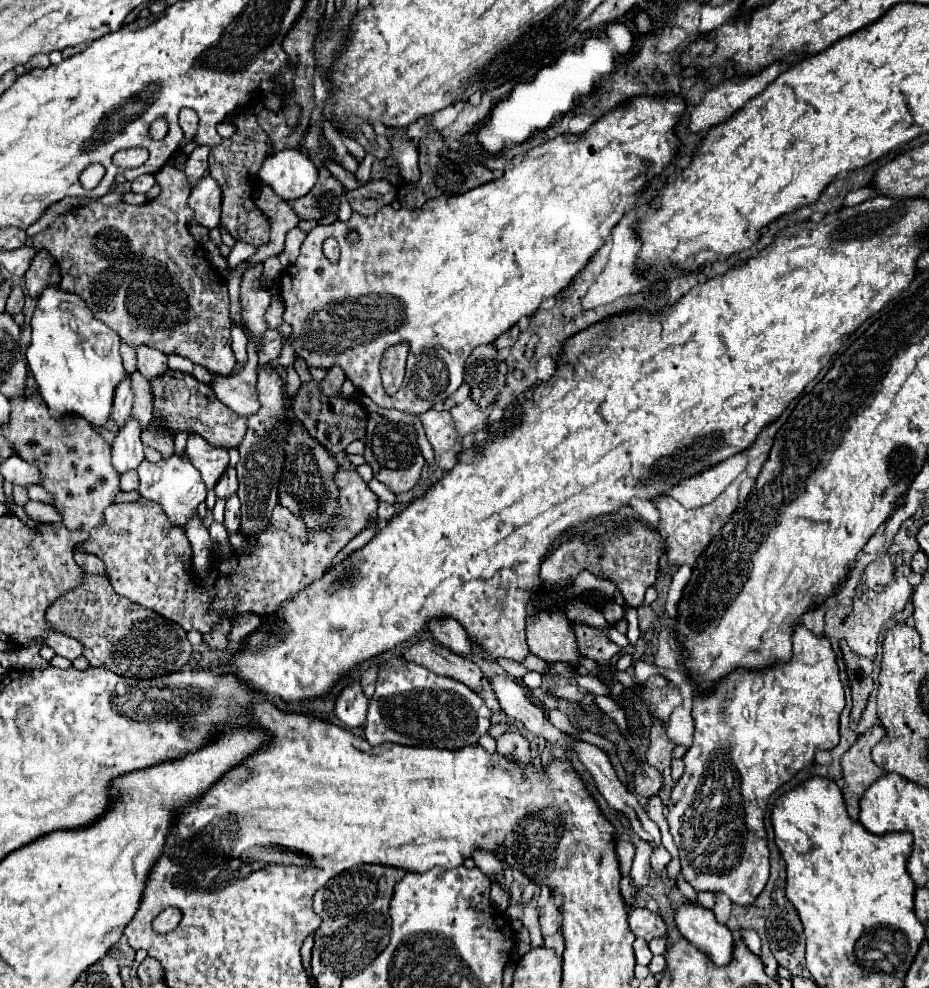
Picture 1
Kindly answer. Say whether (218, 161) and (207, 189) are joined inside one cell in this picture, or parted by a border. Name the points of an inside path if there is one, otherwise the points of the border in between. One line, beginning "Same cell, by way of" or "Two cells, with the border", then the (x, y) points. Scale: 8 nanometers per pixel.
Two cells, with the border (210, 175), (218, 182), (218, 187), (221, 187), (222, 190), (222, 214), (220, 219), (220, 226)

